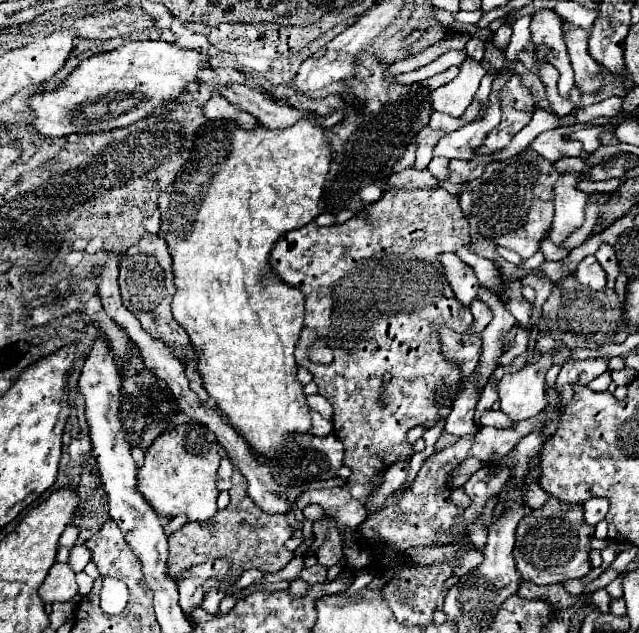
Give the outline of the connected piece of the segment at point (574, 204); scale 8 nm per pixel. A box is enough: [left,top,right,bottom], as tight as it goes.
[550,172,588,244]

